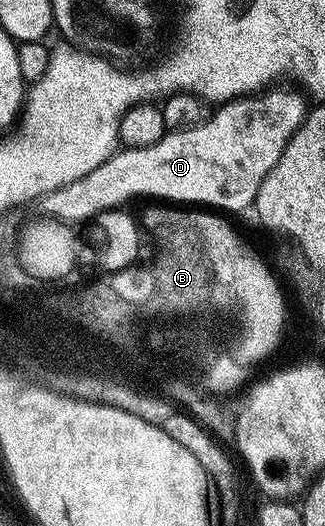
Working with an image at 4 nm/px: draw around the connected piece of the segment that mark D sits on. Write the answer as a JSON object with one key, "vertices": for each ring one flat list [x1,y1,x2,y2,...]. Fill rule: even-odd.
{"vertices":[[281,87,250,97,237,97,233,101,220,104,205,123,192,129,168,131,161,140,149,147,120,148,111,154,108,161,101,163,101,167,89,171,89,175,65,187,54,189,42,198,42,212,63,222,90,222,100,213,126,206,125,203,130,197,158,199,163,203,194,203,199,207,210,207,212,210,226,211,228,214,239,213,242,209,250,210,254,206,255,196,265,175,273,171,289,139,299,130,300,123,309,112,309,105,306,105,308,102,302,96,299,98,297,94,285,93,279,88]]}

